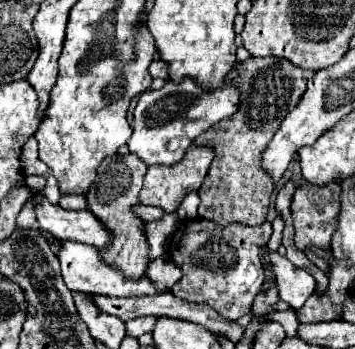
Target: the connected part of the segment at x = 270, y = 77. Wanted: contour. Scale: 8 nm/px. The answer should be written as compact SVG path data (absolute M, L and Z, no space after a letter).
M250 57L244 63L240 63L240 77L234 81L240 91L242 91L242 109L238 109L238 113L226 121L220 121L218 125L210 127L206 133L202 133L202 137L196 137L194 143L196 145L212 145L216 151L216 157L210 165L210 171L200 187L200 207L198 207L198 215L202 219L212 219L218 225L228 225L230 221L240 221L246 225L260 225L262 221L266 221L266 213L268 213L268 199L270 193L274 189L274 181L272 177L262 169L262 151L266 149L268 141L274 137L278 125L282 123L282 119L294 109L294 105L300 101L302 93L306 91L306 81L312 77L314 73L302 67L292 65L288 59L276 59L276 57Z

